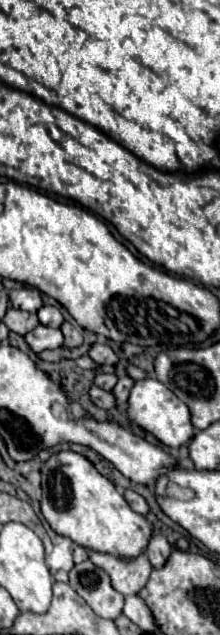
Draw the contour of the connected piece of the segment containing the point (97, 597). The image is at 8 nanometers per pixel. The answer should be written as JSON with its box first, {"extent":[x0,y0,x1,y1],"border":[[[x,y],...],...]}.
{"extent":[68,561,124,619],"border":[[[90,561],[74,565],[68,583],[92,607],[96,615],[104,619],[116,619],[116,615],[122,613],[124,595],[112,587],[108,573]]]}

